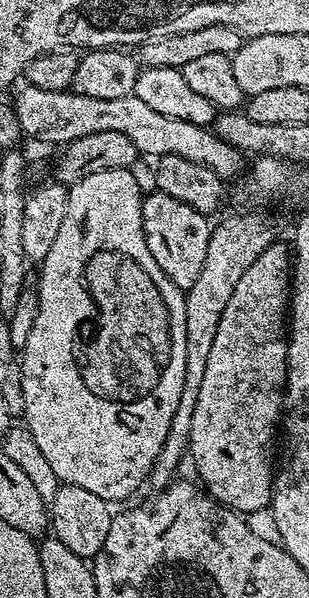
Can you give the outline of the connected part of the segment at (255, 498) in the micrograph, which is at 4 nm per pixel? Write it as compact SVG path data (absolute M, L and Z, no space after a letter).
M281 241L270 244L252 265L240 277L236 290L224 308L224 317L220 317L220 326L216 329L216 341L212 344L212 354L208 356L208 369L204 373L204 381L200 384L200 393L196 397L196 413L192 413L192 429L190 430L189 453L196 459L199 469L199 480L204 484L205 490L231 511L249 513L256 509L270 506L270 498L274 496L274 476L276 474L276 436L280 431L280 416L284 411L284 388L286 386L286 345L288 342L288 308L292 298L292 251Z

